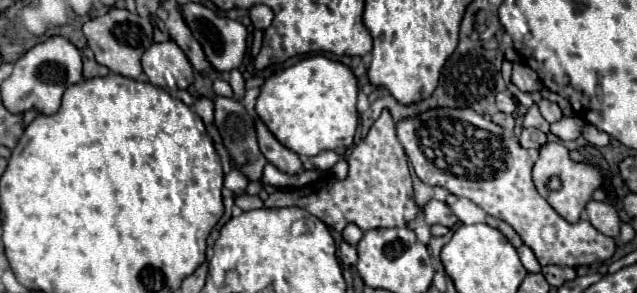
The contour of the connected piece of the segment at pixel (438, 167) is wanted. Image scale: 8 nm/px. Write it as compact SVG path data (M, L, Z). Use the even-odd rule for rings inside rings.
M434 108L428 110L416 118L402 120L398 124L398 140L404 146L416 176L422 182L428 182L430 186L442 186L454 196L462 196L478 204L486 214L506 220L518 236L524 240L526 246L532 248L536 254L540 266L556 264L556 266L590 266L596 262L610 260L616 244L610 236L604 236L598 232L588 220L580 220L576 224L568 224L542 196L538 196L534 184L532 184L532 166L536 162L538 150L536 148L524 148L516 136L510 136L504 128L494 124L492 120L476 114L474 110L450 110L450 108Z

